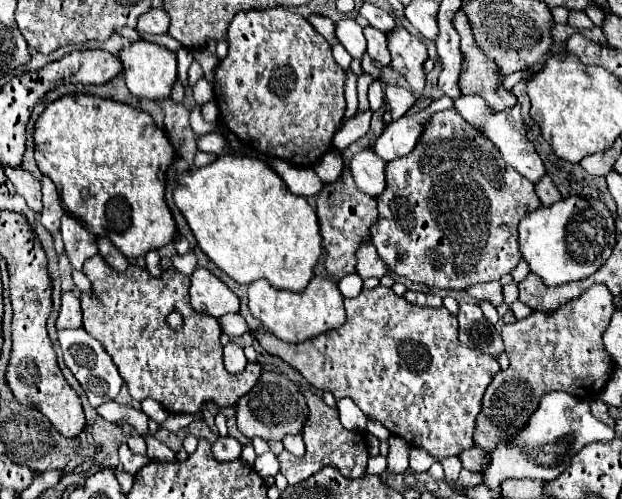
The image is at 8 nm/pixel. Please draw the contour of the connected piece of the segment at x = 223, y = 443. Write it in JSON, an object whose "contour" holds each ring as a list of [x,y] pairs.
{"contour":[[[218,437],[216,443],[212,443],[212,455],[216,461],[234,461],[240,459],[242,445],[234,437]]]}

